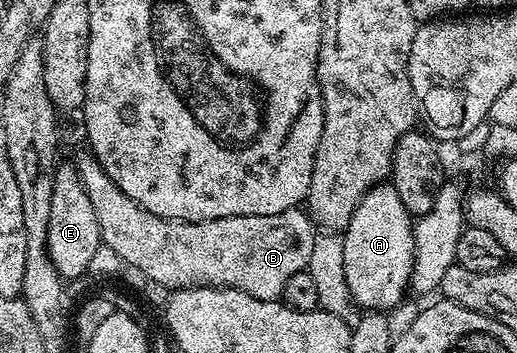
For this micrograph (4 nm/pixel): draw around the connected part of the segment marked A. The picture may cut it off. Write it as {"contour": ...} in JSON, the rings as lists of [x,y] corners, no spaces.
{"contour":[[[393,183],[378,184],[356,206],[345,232],[341,233],[344,246],[344,278],[348,278],[348,290],[359,309],[372,312],[389,313],[410,288],[410,275],[414,265],[414,220],[410,211],[400,202],[400,194],[396,194]]]}

